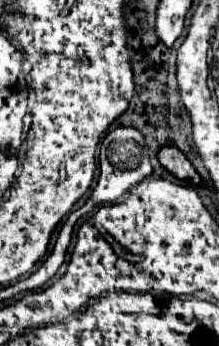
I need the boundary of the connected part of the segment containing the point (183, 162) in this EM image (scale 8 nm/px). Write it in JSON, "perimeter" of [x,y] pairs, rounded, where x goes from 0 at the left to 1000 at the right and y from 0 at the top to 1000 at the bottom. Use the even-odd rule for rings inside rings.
{"perimeter":[[[744,425],[726,436],[726,465],[763,494],[781,494],[826,523],[854,523],[872,535],[927,535],[918,506],[890,494],[872,465],[808,425]]]}

